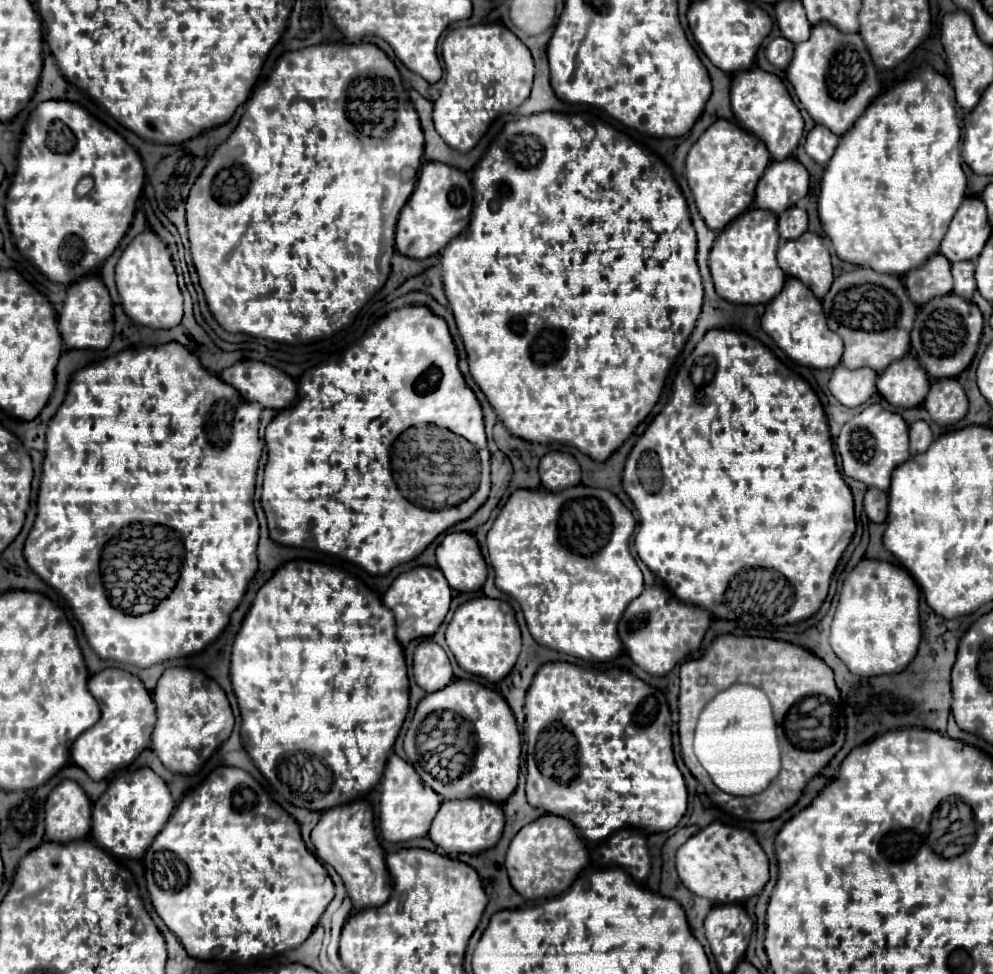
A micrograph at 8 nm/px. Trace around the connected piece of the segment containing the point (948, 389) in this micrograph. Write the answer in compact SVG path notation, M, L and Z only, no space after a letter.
M955 378L935 380L925 398L925 408L933 422L949 426L967 414L967 396Z

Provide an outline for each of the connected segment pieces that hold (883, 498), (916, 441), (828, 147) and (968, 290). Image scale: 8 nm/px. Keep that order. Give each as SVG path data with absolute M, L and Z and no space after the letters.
M869 488L865 494L865 514L873 522L885 522L887 518L887 492L879 488Z
M923 420L911 424L909 438L911 438L911 454L913 454L913 456L925 452L925 450L931 446L931 442L933 442L933 434L931 434L929 424L923 422Z
M815 126L805 140L805 152L817 162L817 164L827 164L829 158L833 156L835 148L839 144L839 136L835 136L829 128L825 126Z
M953 262L951 264L951 274L953 274L953 280L955 280L953 294L957 294L965 300L971 300L975 288L977 288L973 272L975 272L973 262Z

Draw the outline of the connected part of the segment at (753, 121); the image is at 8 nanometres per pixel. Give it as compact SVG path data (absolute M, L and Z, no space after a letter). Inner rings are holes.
M761 68L743 70L733 76L731 108L741 128L765 140L765 146L769 148L773 160L785 160L787 156L791 156L803 136L803 116L791 100L785 84L781 82L781 78Z

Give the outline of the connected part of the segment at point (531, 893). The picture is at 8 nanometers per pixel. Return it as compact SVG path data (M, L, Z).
M543 814L535 822L523 826L517 836L511 840L507 850L505 868L511 880L511 886L523 898L549 898L563 894L581 868L587 864L587 848L577 828L569 824L569 820L553 814Z

